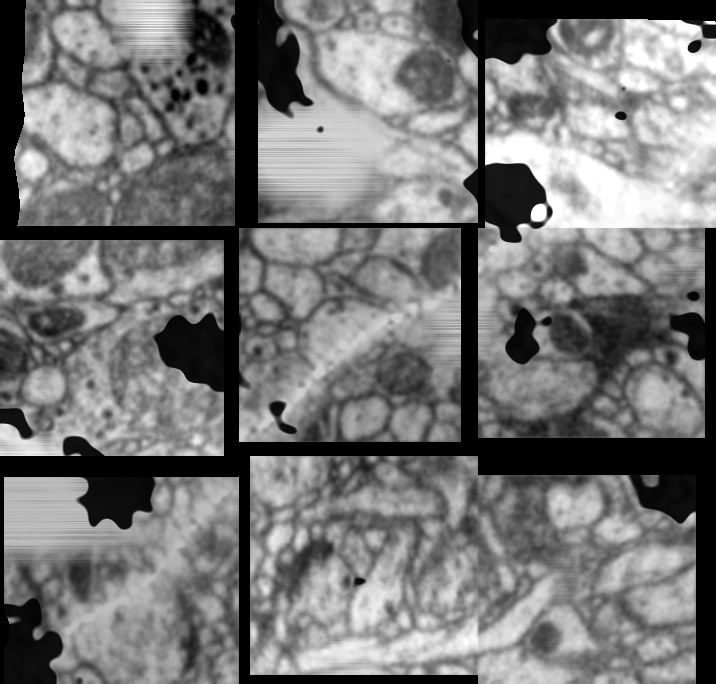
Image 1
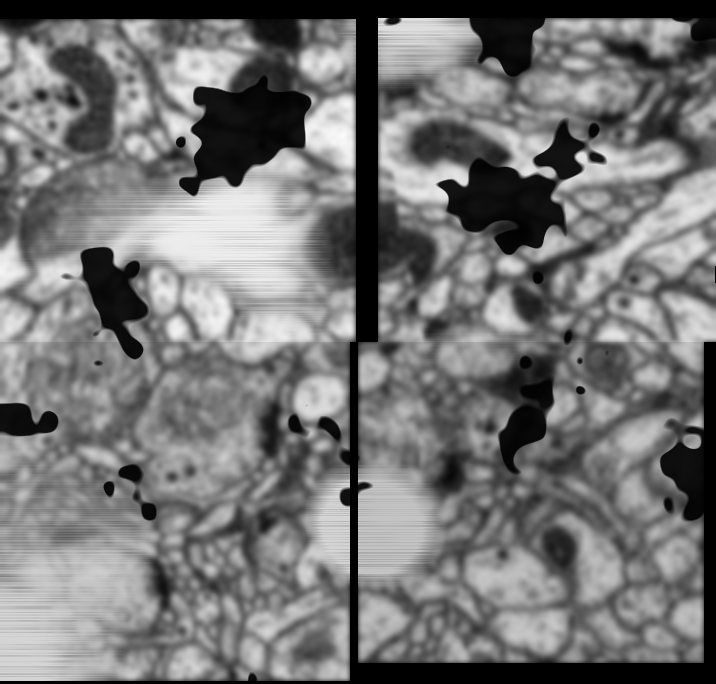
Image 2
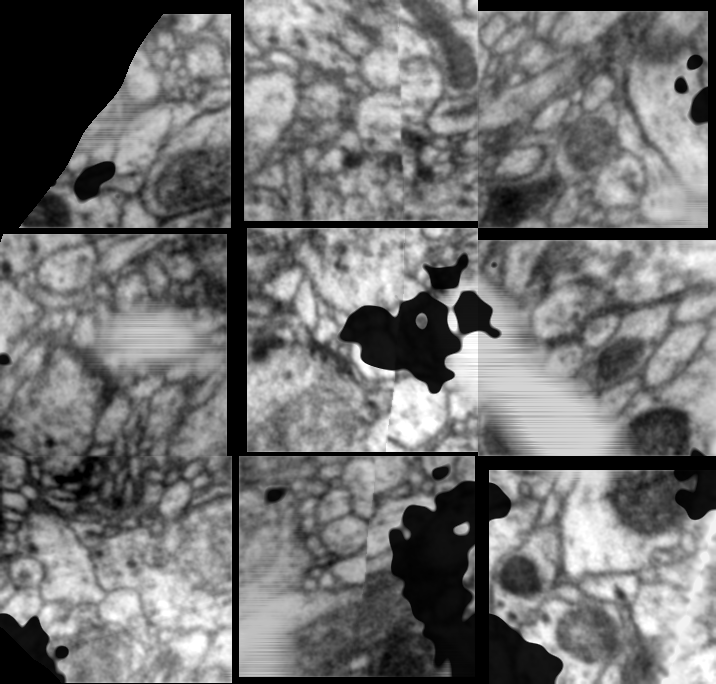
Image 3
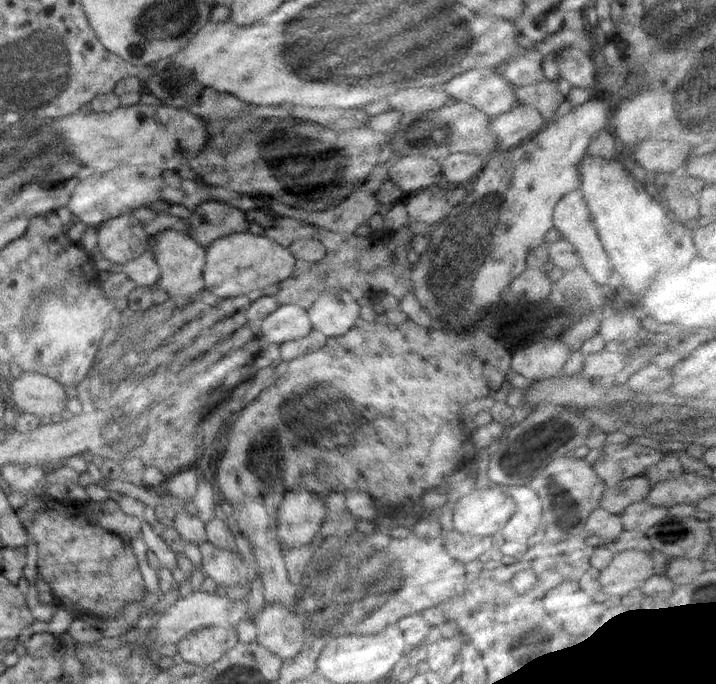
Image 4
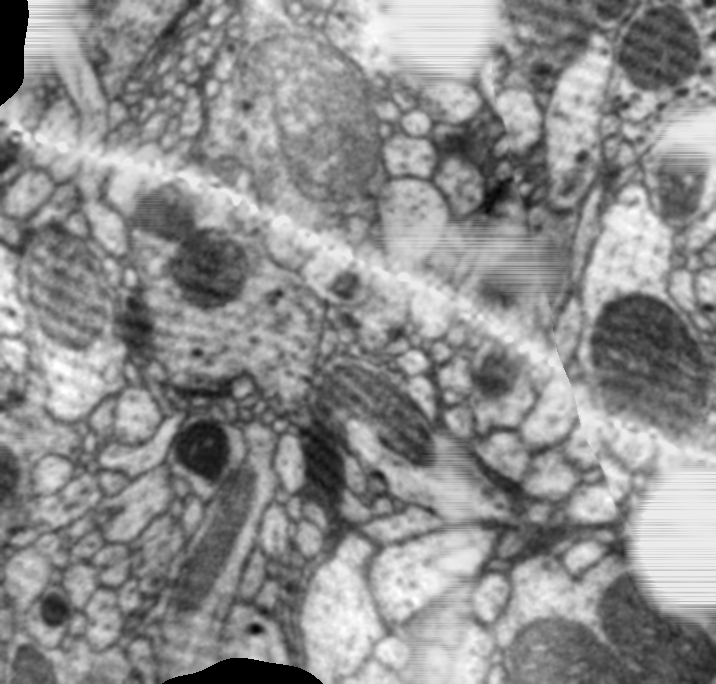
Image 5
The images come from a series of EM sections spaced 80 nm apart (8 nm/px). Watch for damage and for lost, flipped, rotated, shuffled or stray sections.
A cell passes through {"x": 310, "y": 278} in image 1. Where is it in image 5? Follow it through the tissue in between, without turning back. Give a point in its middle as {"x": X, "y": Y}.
{"x": 405, "y": 154}

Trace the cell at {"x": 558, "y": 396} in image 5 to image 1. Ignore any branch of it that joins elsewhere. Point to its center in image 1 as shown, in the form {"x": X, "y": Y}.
{"x": 617, "y": 243}

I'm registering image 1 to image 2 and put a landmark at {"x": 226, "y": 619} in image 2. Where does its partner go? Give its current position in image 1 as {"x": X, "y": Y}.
{"x": 261, "y": 647}

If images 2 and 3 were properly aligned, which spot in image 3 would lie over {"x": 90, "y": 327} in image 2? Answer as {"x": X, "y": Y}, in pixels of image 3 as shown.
{"x": 256, "y": 574}

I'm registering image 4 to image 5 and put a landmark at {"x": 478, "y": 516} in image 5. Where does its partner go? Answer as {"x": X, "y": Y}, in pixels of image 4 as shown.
{"x": 562, "y": 156}

